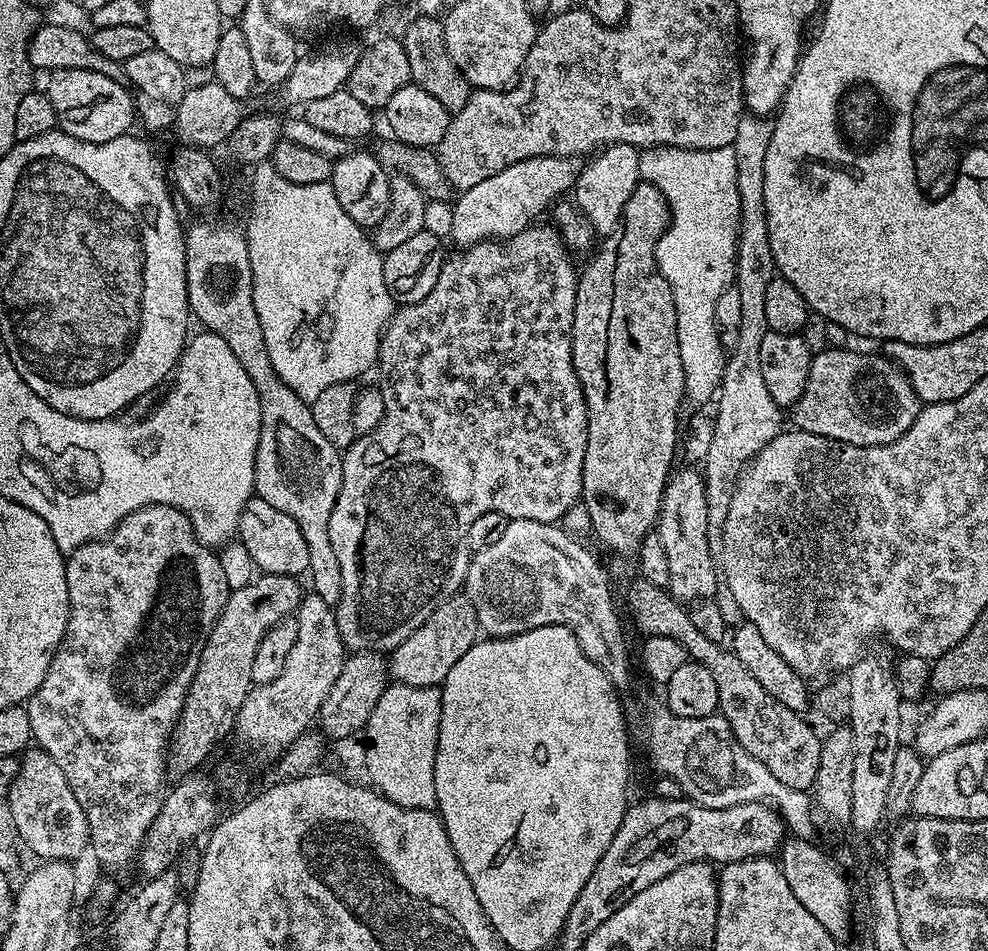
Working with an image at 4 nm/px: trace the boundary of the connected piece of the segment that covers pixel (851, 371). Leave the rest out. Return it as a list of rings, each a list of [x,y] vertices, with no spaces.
[[[829,346],[812,357],[806,390],[800,401],[792,405],[790,420],[801,432],[818,434],[839,444],[852,444],[856,448],[890,445],[908,433],[917,416],[922,402],[917,398],[908,376],[897,364],[883,354],[872,352],[851,352],[848,348]]]

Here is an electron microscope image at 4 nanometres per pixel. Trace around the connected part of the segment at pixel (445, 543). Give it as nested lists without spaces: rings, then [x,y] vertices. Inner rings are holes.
[[[533,222],[518,234],[507,237],[505,240],[493,238],[479,244],[474,244],[471,248],[461,251],[459,253],[461,256],[449,255],[445,259],[444,265],[440,268],[438,282],[434,282],[434,288],[430,290],[430,294],[426,294],[426,298],[422,298],[422,302],[417,304],[405,304],[397,307],[380,334],[380,353],[378,355],[380,381],[378,381],[378,387],[384,399],[384,417],[380,425],[373,432],[361,435],[350,447],[343,449],[342,486],[338,490],[338,498],[334,502],[334,510],[330,514],[330,526],[328,527],[330,530],[330,546],[334,546],[334,558],[338,558],[338,570],[341,571],[342,594],[340,595],[340,600],[334,605],[336,628],[340,632],[341,645],[345,649],[349,648],[349,653],[391,653],[393,648],[397,648],[399,644],[406,642],[406,638],[410,638],[410,634],[414,634],[414,630],[418,630],[418,626],[422,626],[422,622],[426,622],[426,618],[430,618],[430,614],[434,614],[434,610],[438,610],[438,606],[448,603],[449,600],[453,599],[461,591],[470,559],[470,549],[468,547],[470,526],[482,514],[500,512],[503,516],[507,516],[509,520],[533,520],[534,522],[555,525],[557,522],[563,521],[571,513],[568,511],[575,504],[578,504],[578,501],[581,499],[584,490],[584,459],[586,458],[586,438],[588,437],[588,411],[584,401],[584,391],[572,361],[572,323],[574,322],[574,306],[576,305],[578,268],[572,265],[574,256],[562,235],[561,229],[553,226],[551,223],[549,223],[550,225],[540,223]]]

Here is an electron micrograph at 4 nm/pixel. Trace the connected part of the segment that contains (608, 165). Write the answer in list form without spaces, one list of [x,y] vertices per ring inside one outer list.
[[[610,144],[603,152],[602,156],[581,167],[574,189],[574,203],[597,233],[607,234],[618,227],[626,202],[630,202],[630,194],[634,194],[637,184],[641,183],[641,149],[635,144]]]

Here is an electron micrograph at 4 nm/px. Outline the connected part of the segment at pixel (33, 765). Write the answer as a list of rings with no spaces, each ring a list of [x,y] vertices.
[[[39,746],[29,747],[19,761],[20,769],[6,795],[19,839],[25,840],[41,861],[68,860],[89,851],[86,814],[78,806],[78,798],[74,798],[74,790],[70,790],[70,782],[66,782],[66,774],[62,774],[58,762]]]

